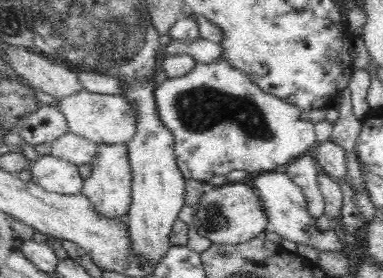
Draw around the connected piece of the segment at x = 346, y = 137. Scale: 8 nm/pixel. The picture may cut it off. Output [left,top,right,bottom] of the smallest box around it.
[328,88,362,162]

